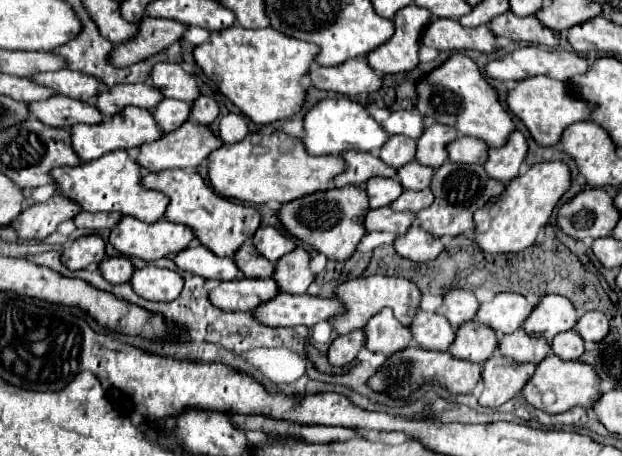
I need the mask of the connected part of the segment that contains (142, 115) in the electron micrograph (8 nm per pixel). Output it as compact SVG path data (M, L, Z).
M126 107L124 111L116 113L110 119L104 119L98 125L74 125L72 127L72 145L82 161L94 161L116 149L132 149L132 147L140 147L144 143L152 143L152 141L160 139L162 135L164 135L164 131L158 127L158 123L154 121L150 111L144 111L140 107Z

